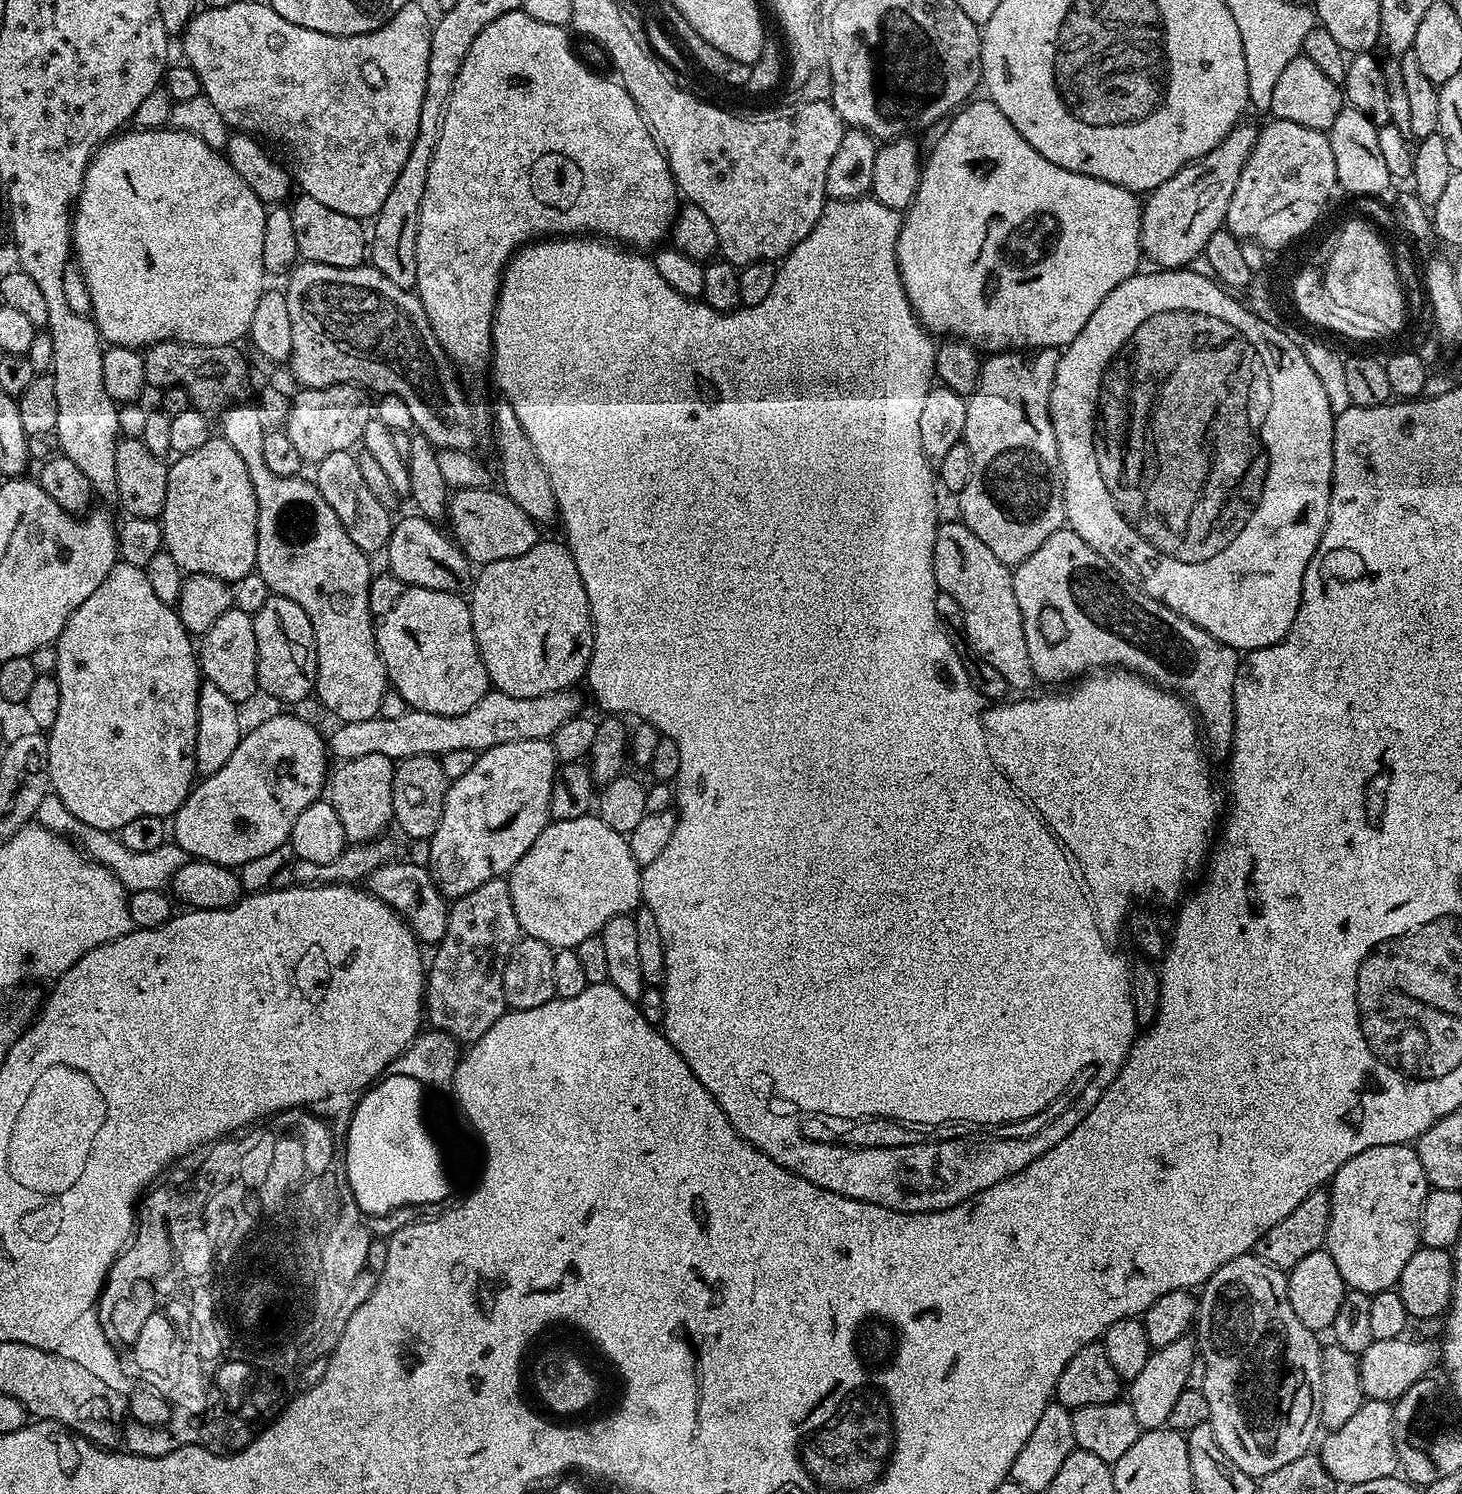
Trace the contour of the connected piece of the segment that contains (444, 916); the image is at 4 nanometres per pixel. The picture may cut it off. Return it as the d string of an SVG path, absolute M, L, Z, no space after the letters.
M393 862L378 866L370 877L370 891L412 927L412 932L424 946L435 946L443 940L448 925L449 901L438 890L427 868L407 862Z

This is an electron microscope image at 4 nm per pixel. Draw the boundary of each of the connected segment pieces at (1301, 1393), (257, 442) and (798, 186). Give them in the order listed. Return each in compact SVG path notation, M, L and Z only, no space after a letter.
M1254 1254L1239 1256L1218 1271L1204 1283L1198 1292L1198 1307L1194 1321L1194 1339L1198 1345L1198 1354L1206 1362L1206 1378L1204 1379L1203 1391L1206 1394L1206 1402L1210 1402L1210 1418L1208 1423L1214 1430L1214 1438L1218 1438L1218 1446L1222 1446L1226 1458L1238 1466L1246 1475L1259 1478L1270 1474L1274 1470L1286 1466L1286 1462L1294 1462L1294 1458L1302 1458L1309 1455L1308 1448L1317 1439L1316 1431L1321 1431L1320 1411L1322 1410L1322 1344L1317 1333L1312 1332L1294 1314L1288 1301L1288 1278L1283 1268L1275 1268L1259 1260Z
M237 402L223 409L222 415L219 417L221 420L220 428L218 424L218 432L226 442L230 442L230 446L234 446L234 451L241 456L242 462L246 462L246 470L250 474L250 482L254 486L256 505L258 506L258 522L256 523L258 554L256 555L255 571L258 573L258 576L260 572L260 580L269 588L267 591L271 595L290 598L290 602L298 602L298 606L302 606L302 610L306 610L306 614L314 626L314 638L316 639L316 687L314 695L316 699L324 705L331 715L333 712L337 716L337 721L346 724L350 722L366 722L370 718L380 715L382 694L389 691L390 688L388 671L385 670L380 652L376 648L376 633L372 631L372 611L370 610L370 594L368 591L374 579L374 571L372 572L371 566L368 565L368 560L370 560L369 553L363 552L358 546L354 546L354 541L350 539L350 534L346 534L342 522L338 522L338 514L334 514L334 510L330 510L330 502L326 502L326 498L322 498L322 494L316 489L315 483L311 479L304 480L305 477L303 475L282 478L278 474L273 474L271 470L266 470L266 462L262 462L262 438L266 431L266 421L260 415L259 407L255 403L248 403Z
M631 19L627 20L624 26L618 30L618 34L610 34L606 40L600 43L599 47L616 63L617 73L615 72L615 75L630 94L630 98L634 98L642 118L648 123L648 130L652 133L656 143L660 145L660 150L668 162L672 178L676 181L676 187L682 193L683 199L702 210L702 213L710 218L710 223L714 226L714 231L717 234L719 255L728 263L745 266L760 261L779 262L783 260L790 250L794 250L794 246L798 246L798 242L802 242L802 238L806 238L806 234L810 234L810 230L814 230L818 218L824 213L828 171L830 170L830 162L834 162L834 154L837 152L846 131L844 121L840 119L835 108L828 100L799 105L795 109L796 120L787 120L784 116L778 117L777 120L743 120L742 117L735 116L734 113L727 112L724 108L715 108L712 102L700 100L695 91L689 90L687 87L685 89L680 88L679 83L681 81L678 79L677 72L652 49L645 35L645 29L640 26L635 28L635 26L636 24Z

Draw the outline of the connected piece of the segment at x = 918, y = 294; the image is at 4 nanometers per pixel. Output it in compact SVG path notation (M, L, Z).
M987 98L973 99L963 105L950 119L950 128L939 139L938 144L927 153L920 169L918 190L914 194L912 204L903 213L898 242L896 243L896 261L900 271L900 281L906 290L906 298L916 312L920 323L929 333L940 338L959 338L972 345L984 354L995 354L1012 350L1039 350L1042 348L1067 348L1078 334L1082 334L1082 326L1090 322L1090 314L1102 306L1102 298L1114 290L1114 286L1122 286L1126 278L1135 276L1141 267L1142 249L1140 246L1140 213L1142 200L1137 193L1126 190L1122 186L1114 186L1110 182L1102 182L1098 178L1090 178L1086 174L1074 174L1062 166L1054 166L1050 158L1042 158L1018 130L998 110L998 106Z

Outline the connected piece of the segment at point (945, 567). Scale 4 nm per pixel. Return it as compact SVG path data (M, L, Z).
M953 518L949 524L941 523L937 527L932 561L934 562L934 578L937 589L950 594L950 598L954 598L954 602L958 602L958 606L962 606L964 629L970 647L982 659L990 662L990 666L994 666L994 670L998 670L998 674L1002 674L1002 678L1006 678L1009 689L1016 690L1016 688L1026 687L1028 680L1030 681L1028 667L1030 654L1026 650L1026 634L1024 633L1022 614L1018 610L1018 598L1014 598L1013 569L1009 565L1003 564L990 551L990 546L986 546L986 542L982 542L982 538L978 538L978 534L974 534L974 530L970 530L956 518Z

